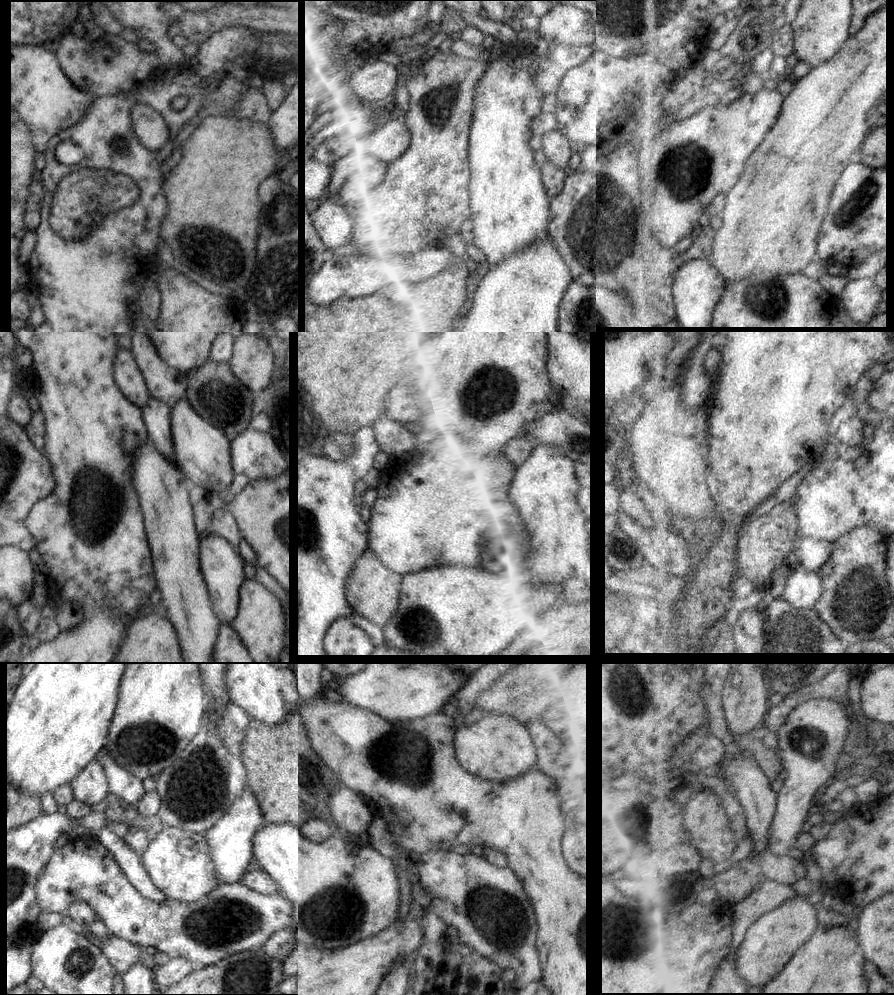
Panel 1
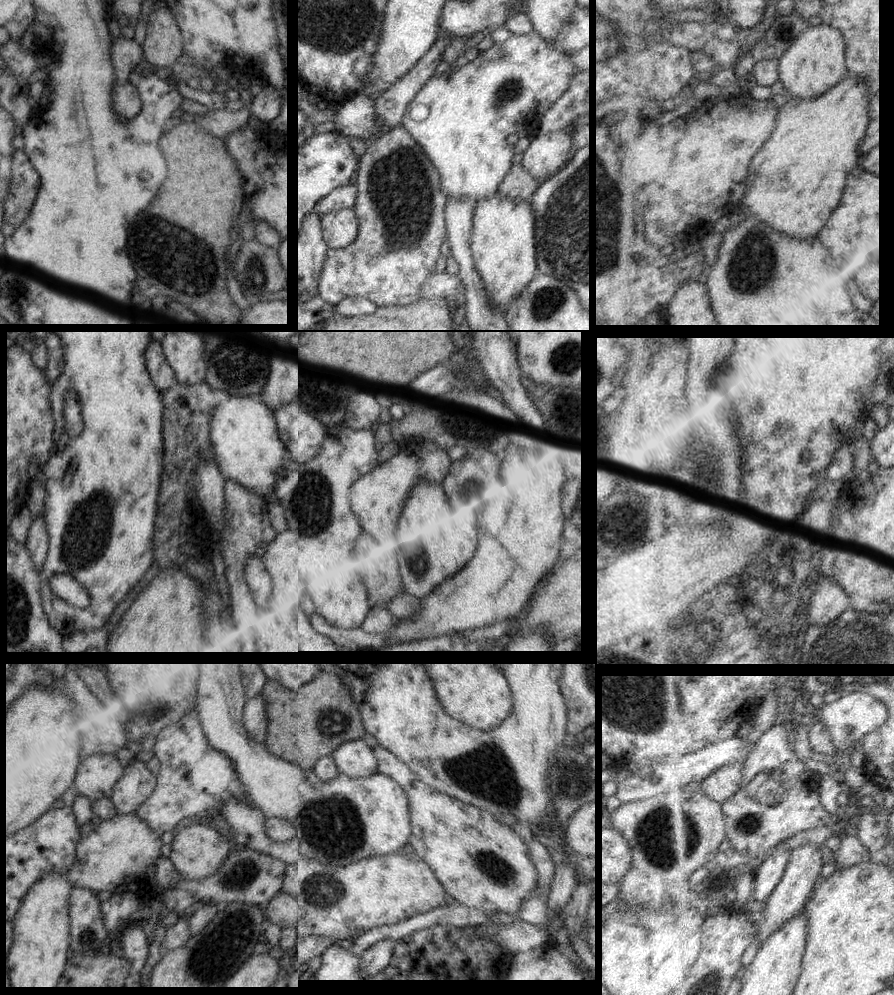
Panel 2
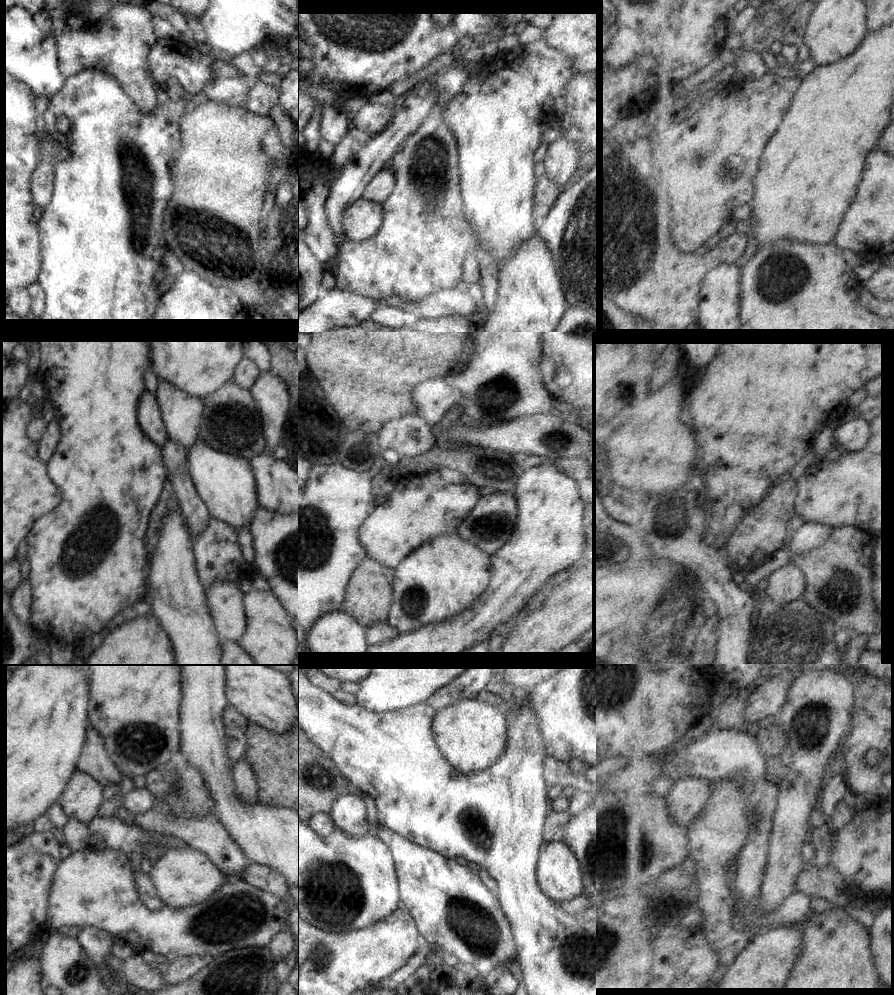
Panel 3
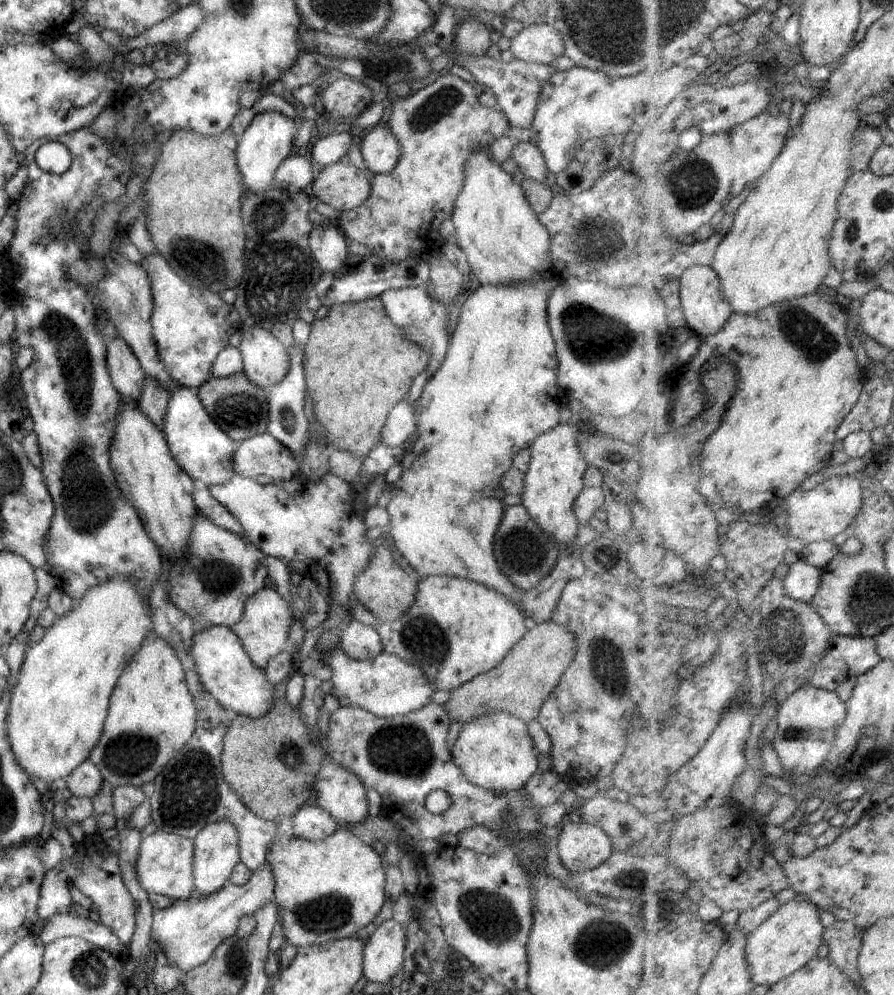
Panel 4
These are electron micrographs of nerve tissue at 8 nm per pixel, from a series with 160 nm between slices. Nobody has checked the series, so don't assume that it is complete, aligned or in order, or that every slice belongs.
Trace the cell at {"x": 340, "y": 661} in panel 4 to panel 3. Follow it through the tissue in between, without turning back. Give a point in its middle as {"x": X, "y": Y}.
{"x": 546, "y": 542}

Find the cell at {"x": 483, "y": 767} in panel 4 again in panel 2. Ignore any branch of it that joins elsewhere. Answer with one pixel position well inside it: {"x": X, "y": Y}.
{"x": 472, "y": 691}

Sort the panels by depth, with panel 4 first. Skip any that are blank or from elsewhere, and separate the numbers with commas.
4, 1, 3, 2

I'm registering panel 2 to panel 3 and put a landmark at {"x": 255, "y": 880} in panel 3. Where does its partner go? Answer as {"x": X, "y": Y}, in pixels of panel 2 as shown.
{"x": 253, "y": 837}

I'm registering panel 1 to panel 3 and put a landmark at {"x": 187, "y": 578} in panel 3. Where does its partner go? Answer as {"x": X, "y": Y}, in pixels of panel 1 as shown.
{"x": 190, "y": 561}

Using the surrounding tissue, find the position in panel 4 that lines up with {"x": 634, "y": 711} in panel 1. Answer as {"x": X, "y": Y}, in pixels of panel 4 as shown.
{"x": 621, "y": 712}

